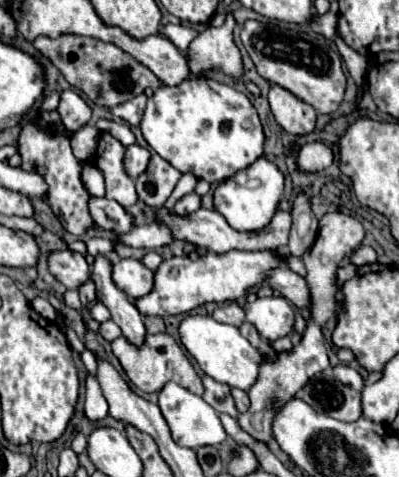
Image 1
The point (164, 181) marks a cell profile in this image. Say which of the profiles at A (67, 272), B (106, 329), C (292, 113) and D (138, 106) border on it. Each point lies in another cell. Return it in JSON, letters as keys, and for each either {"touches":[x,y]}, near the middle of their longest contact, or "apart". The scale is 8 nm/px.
{"A":"apart","B":"apart","C":"apart","D":"apart"}

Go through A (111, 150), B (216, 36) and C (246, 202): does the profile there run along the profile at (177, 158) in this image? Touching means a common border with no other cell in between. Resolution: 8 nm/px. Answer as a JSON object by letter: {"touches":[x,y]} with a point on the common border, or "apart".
{"A":"apart","B":{"touches":[199,75]},"C":{"touches":[241,170]}}

